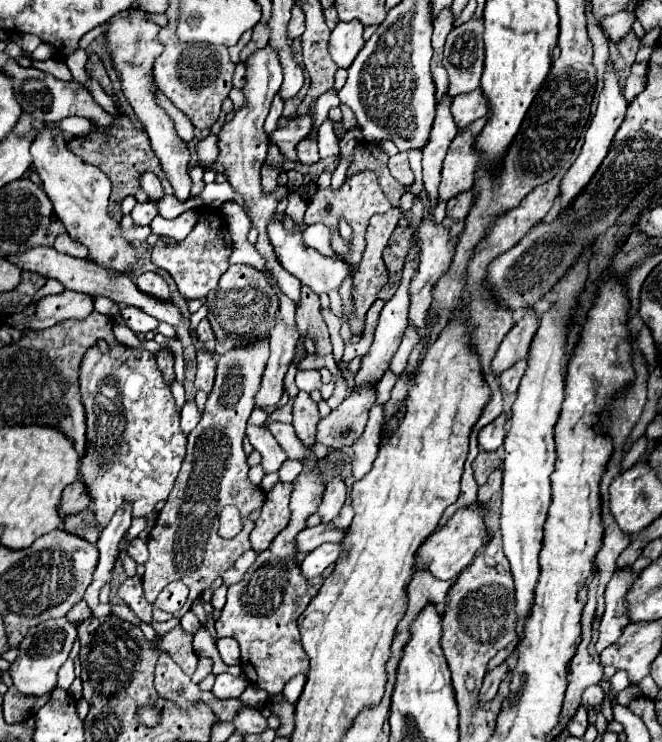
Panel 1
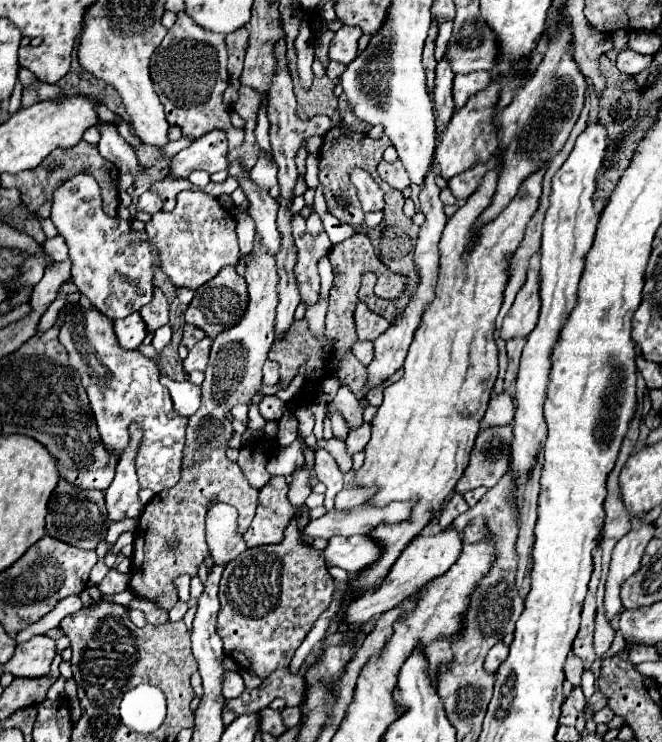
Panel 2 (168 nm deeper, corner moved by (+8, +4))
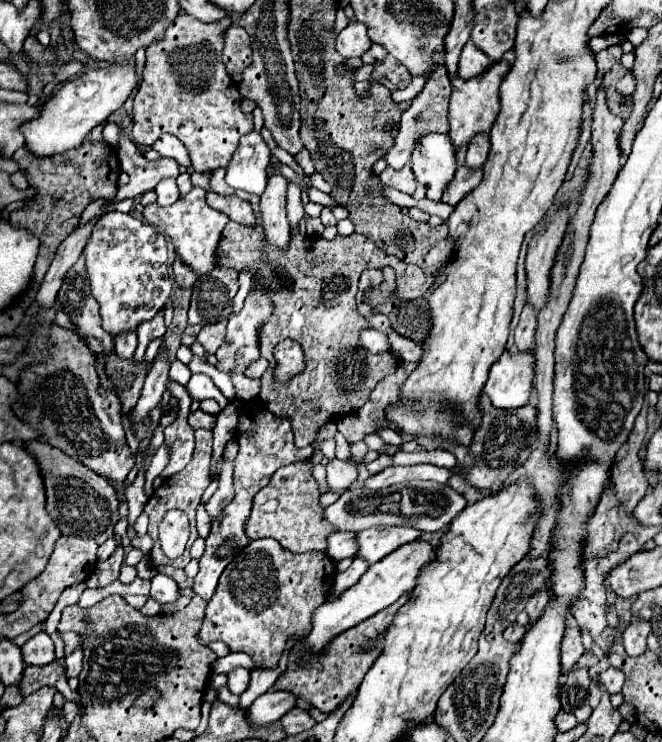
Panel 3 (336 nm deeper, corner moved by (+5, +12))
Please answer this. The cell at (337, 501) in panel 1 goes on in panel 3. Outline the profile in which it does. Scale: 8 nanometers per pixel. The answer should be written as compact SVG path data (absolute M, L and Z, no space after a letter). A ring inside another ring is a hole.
M329 460L327 464L327 484L331 492L343 492L351 486L351 482L357 478L357 468L345 460Z

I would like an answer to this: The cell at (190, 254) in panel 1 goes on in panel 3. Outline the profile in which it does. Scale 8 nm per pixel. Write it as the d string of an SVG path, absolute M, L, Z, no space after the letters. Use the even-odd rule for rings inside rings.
M193 188L187 196L179 198L173 206L167 208L161 208L157 204L145 206L143 218L171 238L177 258L195 274L207 274L219 266L219 240L225 224L229 222L229 216L213 210L207 204L207 192L203 188Z

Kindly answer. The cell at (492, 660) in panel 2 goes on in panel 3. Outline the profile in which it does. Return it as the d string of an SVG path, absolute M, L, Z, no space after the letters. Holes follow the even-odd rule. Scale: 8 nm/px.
M511 624L511 626L507 626L505 628L505 632L503 632L503 638L507 640L507 642L519 642L521 640L521 636L525 634L525 626L519 626L519 624Z

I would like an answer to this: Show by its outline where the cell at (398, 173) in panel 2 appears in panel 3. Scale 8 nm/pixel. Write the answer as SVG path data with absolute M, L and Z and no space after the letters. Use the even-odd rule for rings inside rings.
M407 164L403 170L385 168L379 178L381 178L383 184L393 186L393 188L397 188L397 190L401 190L401 192L407 192L407 194L413 194L413 192L415 192L415 176L413 176L409 164Z

